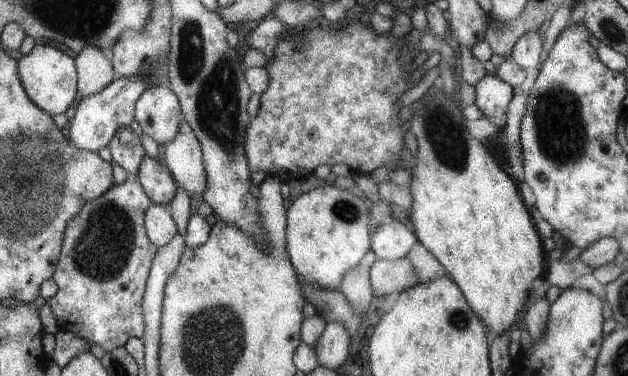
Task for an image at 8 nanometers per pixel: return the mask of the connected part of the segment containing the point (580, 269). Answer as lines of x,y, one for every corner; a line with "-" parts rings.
580,258
571,261
553,259
543,277
546,279
546,285
548,285
546,289
558,288
563,292
572,287
577,279
592,272
593,269
584,264

